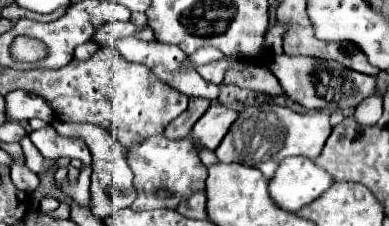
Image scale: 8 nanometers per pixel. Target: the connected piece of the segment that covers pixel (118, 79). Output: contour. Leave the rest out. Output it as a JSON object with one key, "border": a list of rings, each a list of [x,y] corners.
{"border":[[[104,46],[90,60],[72,62],[60,70],[32,70],[32,76],[38,80],[38,92],[46,92],[46,102],[52,106],[56,120],[96,124],[114,134],[126,150],[142,138],[164,132],[164,128],[188,106],[186,94],[180,94],[154,78],[146,66],[129,62],[114,46]]]}

